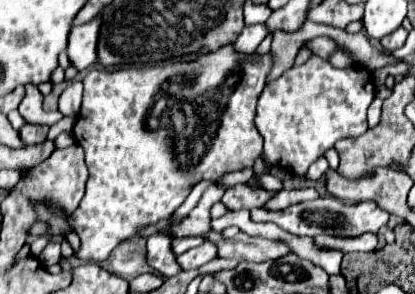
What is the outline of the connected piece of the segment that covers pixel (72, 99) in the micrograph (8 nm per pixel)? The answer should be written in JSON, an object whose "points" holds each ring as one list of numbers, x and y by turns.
{"points":[[73,80,73,82,69,82,69,86,67,86,67,88,63,90,63,94,59,96,59,110,61,110,65,116,75,118,75,116,79,114,81,100,83,100,83,82]]}

